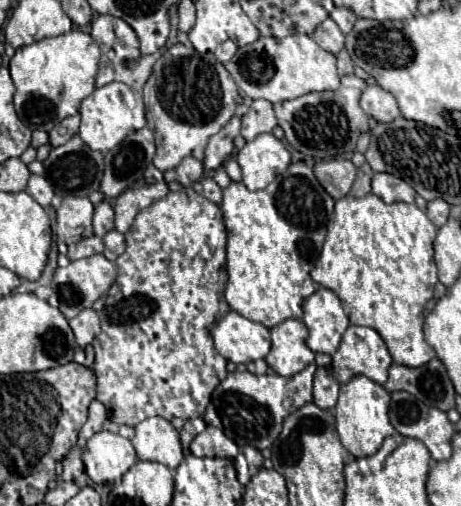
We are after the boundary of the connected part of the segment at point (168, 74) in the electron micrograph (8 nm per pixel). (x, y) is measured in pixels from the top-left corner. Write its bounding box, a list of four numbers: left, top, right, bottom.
[143,44,241,172]

